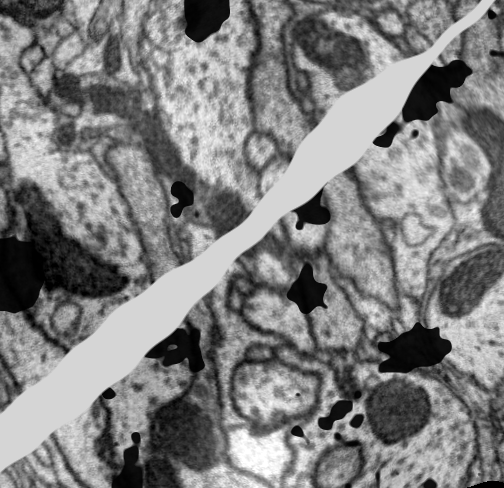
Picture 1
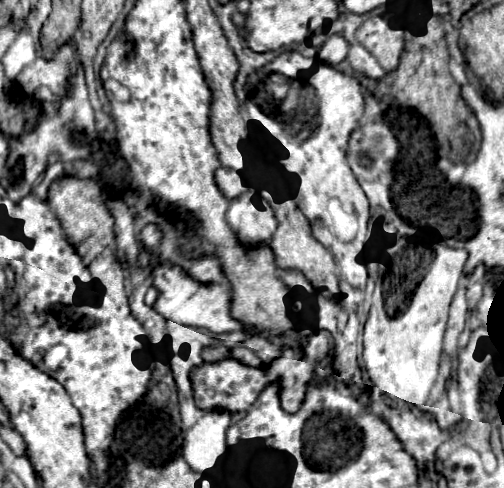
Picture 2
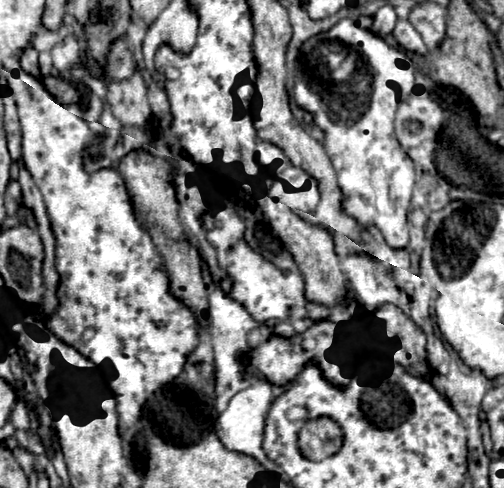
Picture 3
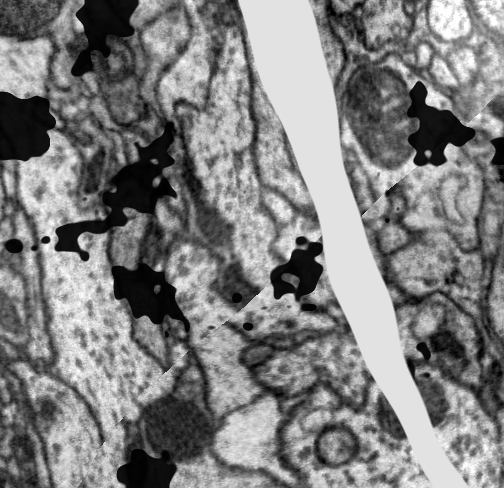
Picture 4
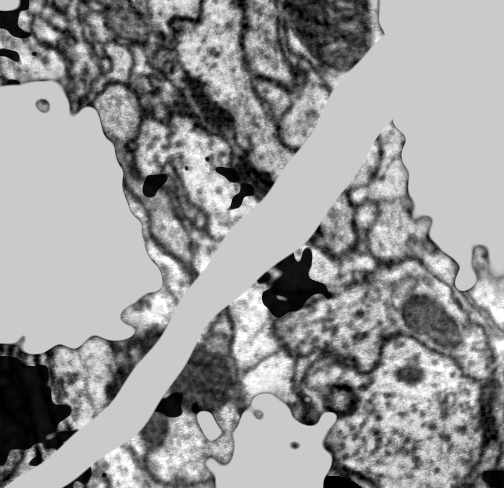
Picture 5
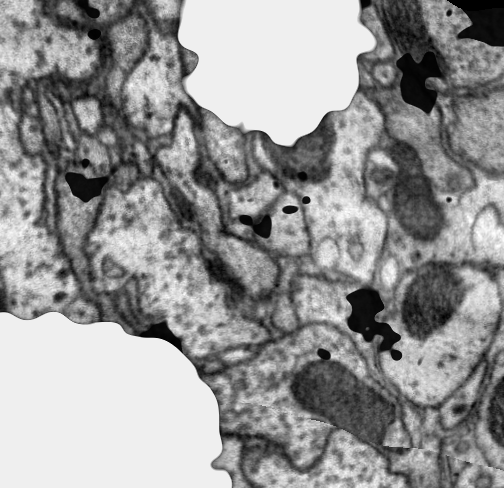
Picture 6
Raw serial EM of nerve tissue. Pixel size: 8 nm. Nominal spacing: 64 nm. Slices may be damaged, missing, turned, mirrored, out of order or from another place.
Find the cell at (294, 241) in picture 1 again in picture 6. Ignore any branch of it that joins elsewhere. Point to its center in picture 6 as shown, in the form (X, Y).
(285, 234)

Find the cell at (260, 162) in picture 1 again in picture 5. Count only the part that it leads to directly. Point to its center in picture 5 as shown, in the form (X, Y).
(279, 101)

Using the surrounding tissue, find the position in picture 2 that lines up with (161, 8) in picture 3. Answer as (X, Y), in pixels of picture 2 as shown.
(110, 23)

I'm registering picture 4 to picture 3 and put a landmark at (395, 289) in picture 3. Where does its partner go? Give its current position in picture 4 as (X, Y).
(446, 284)

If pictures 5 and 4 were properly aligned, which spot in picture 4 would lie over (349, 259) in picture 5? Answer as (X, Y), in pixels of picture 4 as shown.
(327, 303)

